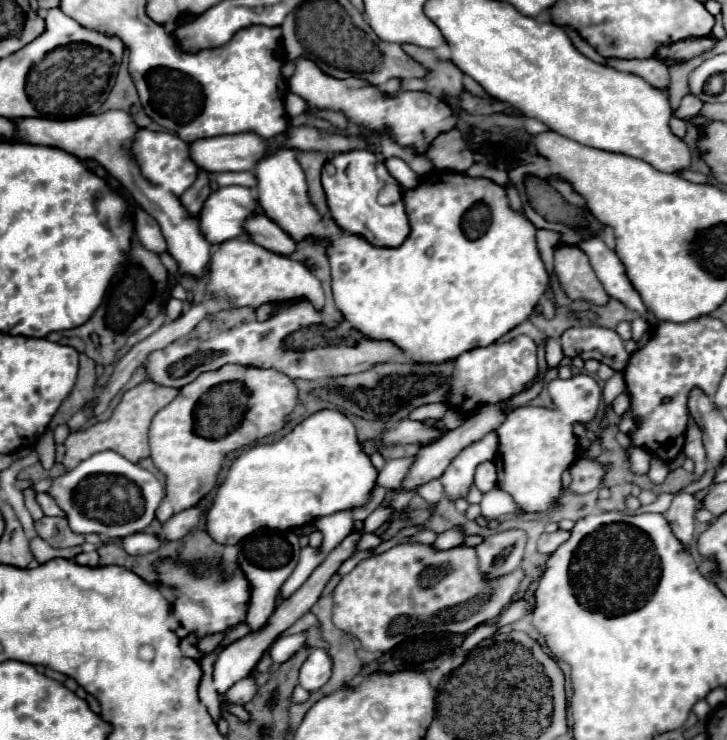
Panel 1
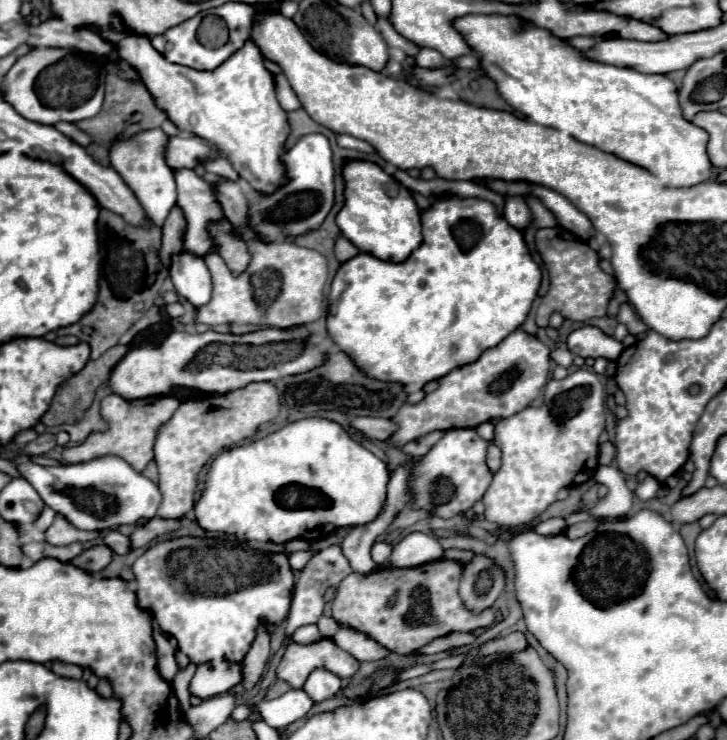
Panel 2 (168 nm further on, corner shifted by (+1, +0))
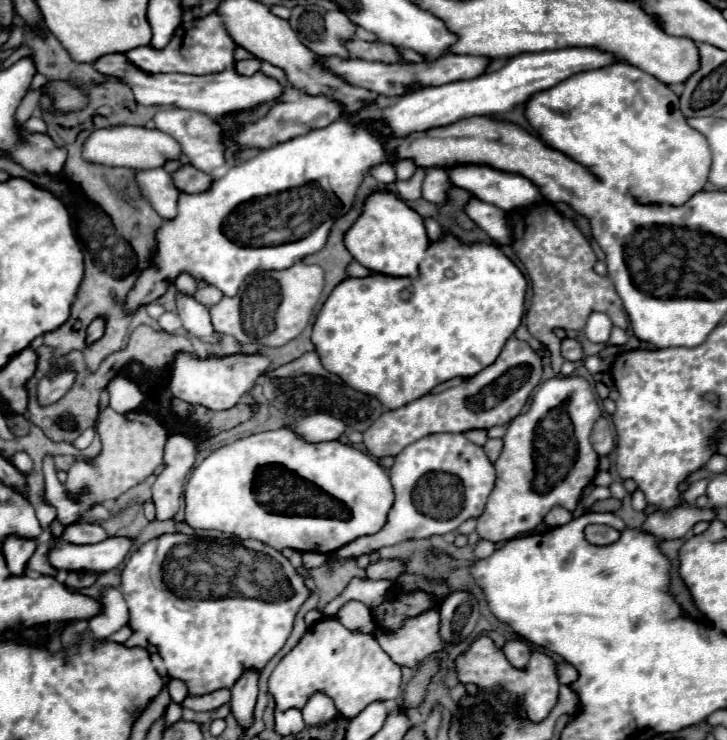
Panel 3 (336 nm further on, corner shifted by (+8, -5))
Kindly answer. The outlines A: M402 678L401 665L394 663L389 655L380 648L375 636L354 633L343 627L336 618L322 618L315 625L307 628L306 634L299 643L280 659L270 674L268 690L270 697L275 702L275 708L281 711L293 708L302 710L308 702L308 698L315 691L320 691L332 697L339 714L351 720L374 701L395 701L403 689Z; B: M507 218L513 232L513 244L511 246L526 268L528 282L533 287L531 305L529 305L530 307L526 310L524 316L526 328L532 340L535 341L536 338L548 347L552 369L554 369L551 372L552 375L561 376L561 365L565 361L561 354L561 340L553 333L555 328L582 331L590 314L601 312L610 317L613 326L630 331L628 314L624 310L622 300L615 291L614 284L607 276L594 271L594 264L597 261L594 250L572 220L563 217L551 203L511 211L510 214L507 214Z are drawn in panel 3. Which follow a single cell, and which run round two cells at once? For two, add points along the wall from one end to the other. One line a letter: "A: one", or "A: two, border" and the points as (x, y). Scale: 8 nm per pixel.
A: one
B: one

